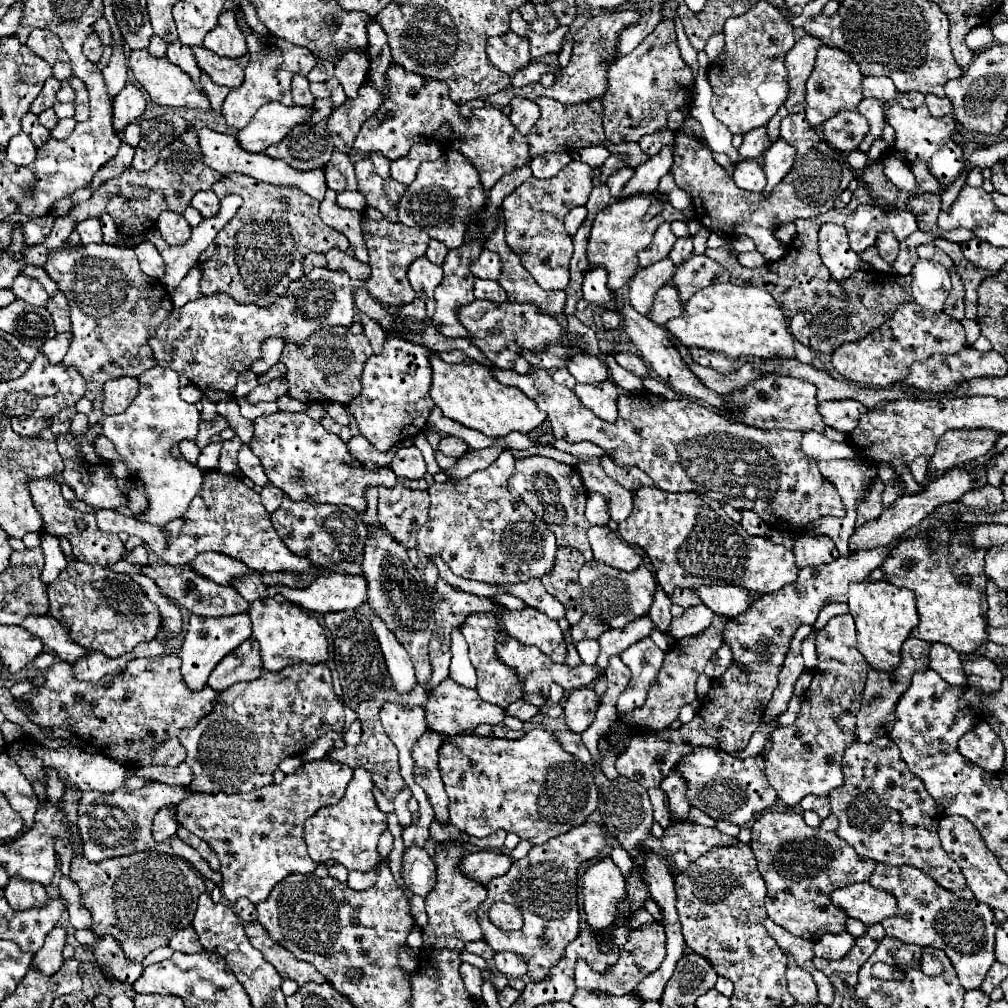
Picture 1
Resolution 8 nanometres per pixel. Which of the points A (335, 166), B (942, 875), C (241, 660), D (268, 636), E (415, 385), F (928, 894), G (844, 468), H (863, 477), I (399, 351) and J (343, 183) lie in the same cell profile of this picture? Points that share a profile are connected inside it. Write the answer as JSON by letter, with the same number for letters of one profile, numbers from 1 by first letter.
{"A":1,"B":2,"C":3,"D":4,"E":5,"F":6,"G":7,"H":7,"I":5,"J":1}

